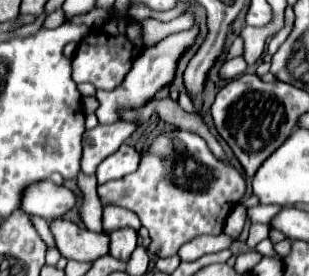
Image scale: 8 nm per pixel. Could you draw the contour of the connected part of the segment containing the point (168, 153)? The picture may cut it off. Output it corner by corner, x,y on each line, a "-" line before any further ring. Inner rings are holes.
173,129
169,133
159,133
153,143
141,153
141,161
135,173
125,175
117,181
109,181
103,185
97,185
97,195
101,199
101,205
117,205
133,211
141,225
149,231
151,245
149,251
157,257
171,257
177,253
177,249
191,241
197,235
219,235
223,231
225,219
229,211
241,201
245,193
245,179
237,169
233,169
227,163
221,163
207,147
207,143
183,129

